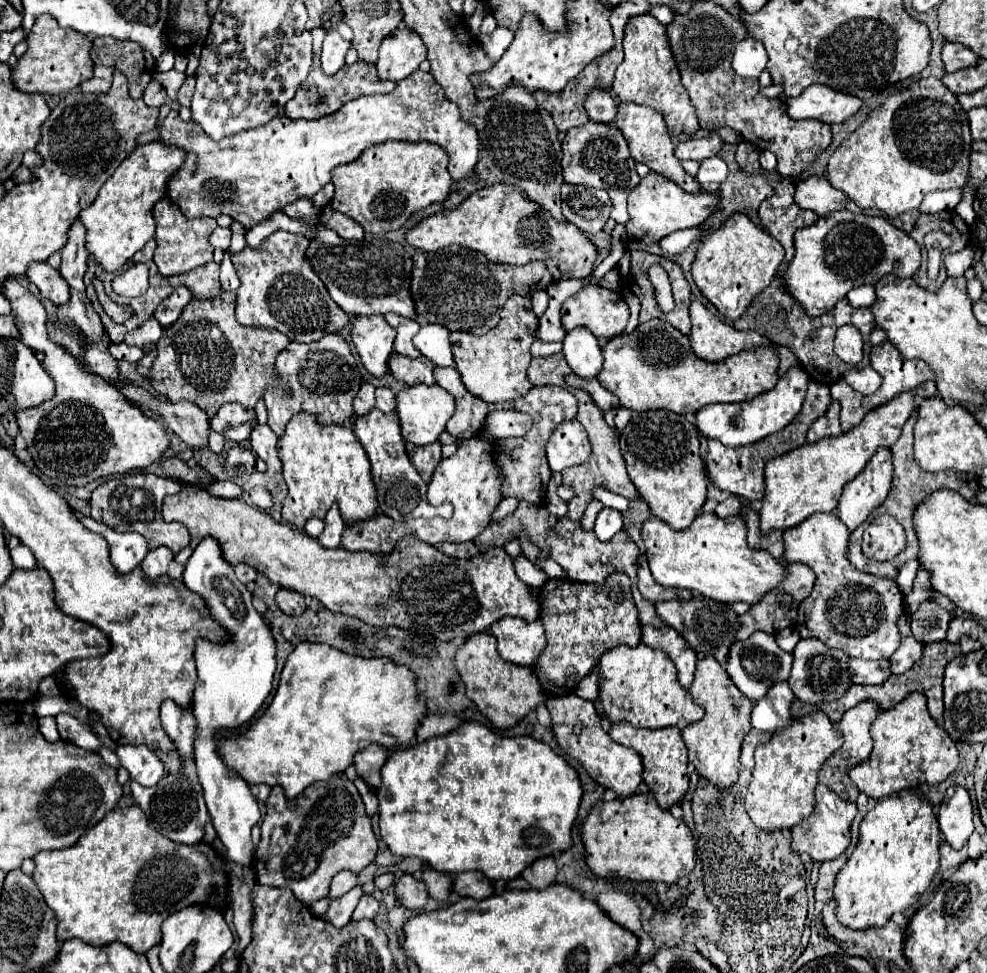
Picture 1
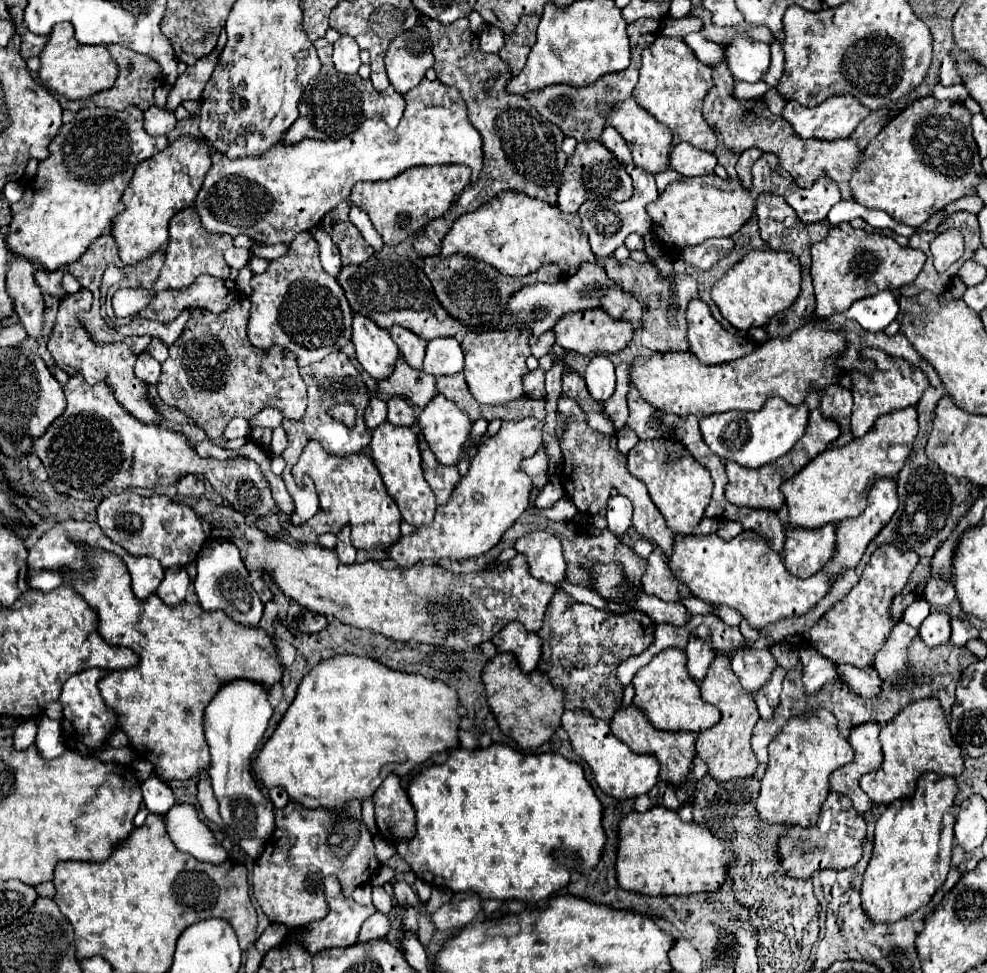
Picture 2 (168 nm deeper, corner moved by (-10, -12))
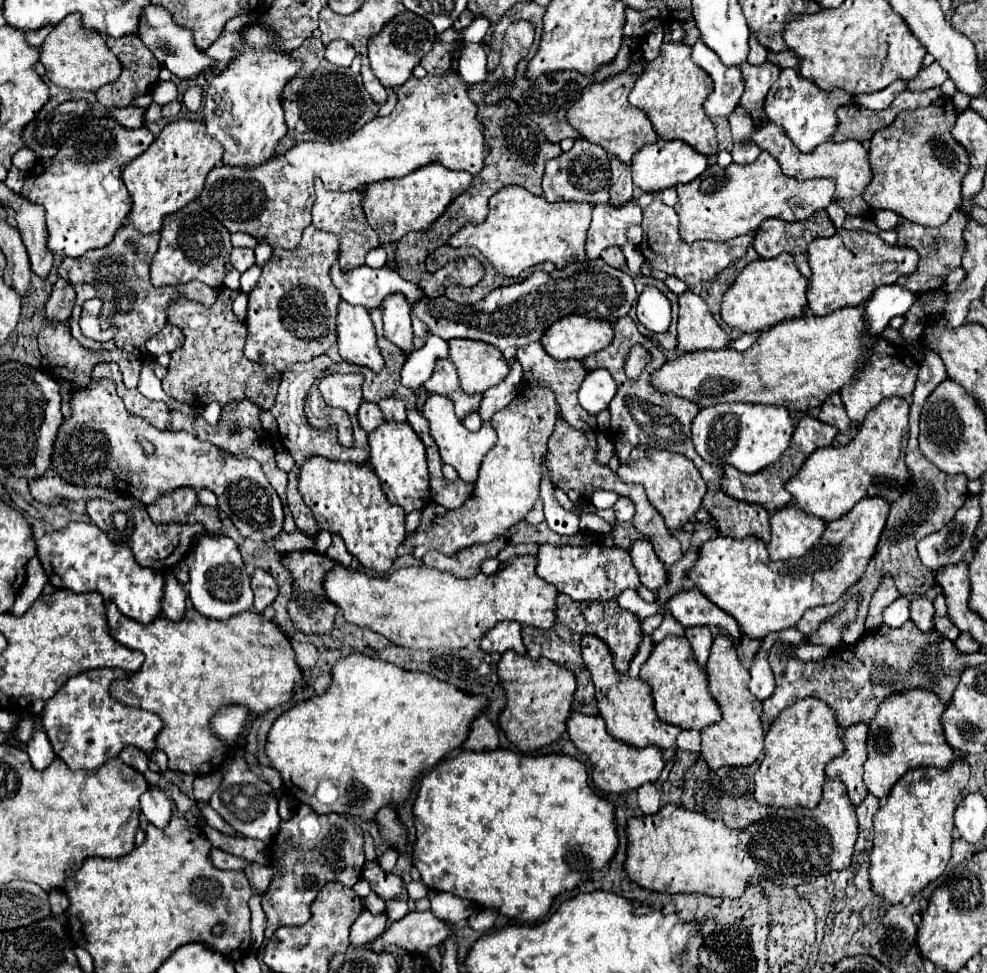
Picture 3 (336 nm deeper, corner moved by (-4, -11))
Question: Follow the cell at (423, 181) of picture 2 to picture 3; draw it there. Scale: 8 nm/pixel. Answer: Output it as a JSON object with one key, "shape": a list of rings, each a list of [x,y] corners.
{"shape":[[[440,163],[424,165],[414,173],[400,179],[386,179],[372,183],[364,189],[364,199],[360,201],[368,225],[378,233],[380,245],[396,243],[410,231],[424,231],[432,225],[442,213],[444,207],[470,187],[472,175],[464,171],[450,171]]]}

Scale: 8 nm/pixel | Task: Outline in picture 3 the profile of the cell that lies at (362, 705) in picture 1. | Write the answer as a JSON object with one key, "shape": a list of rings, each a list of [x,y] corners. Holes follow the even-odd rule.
{"shape":[[[352,653],[340,657],[330,669],[332,681],[328,689],[312,699],[296,703],[282,713],[268,733],[264,747],[270,767],[274,767],[284,783],[284,791],[310,805],[316,813],[354,813],[362,821],[372,821],[384,805],[398,807],[410,793],[412,779],[426,767],[434,767],[446,753],[460,747],[468,735],[470,721],[482,711],[484,697],[466,695],[454,685],[438,681],[428,673],[404,671],[392,663]],[[320,781],[330,781],[338,789],[338,799],[324,805],[316,799]]]}

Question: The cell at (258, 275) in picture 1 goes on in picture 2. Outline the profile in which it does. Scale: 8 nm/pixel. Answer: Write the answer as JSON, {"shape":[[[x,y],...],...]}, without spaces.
{"shape":[[[302,232],[296,236],[288,252],[268,264],[268,270],[260,276],[254,276],[252,282],[252,296],[250,296],[250,322],[248,322],[248,338],[252,346],[256,348],[272,348],[280,346],[284,350],[290,350],[296,354],[298,366],[310,366],[330,352],[340,350],[342,346],[348,344],[352,338],[352,308],[348,306],[348,300],[342,292],[342,286],[326,274],[326,270],[320,264],[320,252],[318,252],[318,242],[310,232]]]}

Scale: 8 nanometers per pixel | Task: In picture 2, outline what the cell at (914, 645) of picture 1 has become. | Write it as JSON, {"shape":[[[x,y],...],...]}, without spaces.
{"shape":[[[902,620],[894,626],[894,632],[890,632],[890,640],[886,640],[886,648],[882,648],[882,652],[878,652],[878,656],[874,656],[874,670],[878,672],[878,676],[882,676],[882,680],[886,680],[888,676],[892,676],[896,672],[906,670],[908,644],[912,642],[912,638],[916,634],[918,634],[918,630],[910,628]]]}

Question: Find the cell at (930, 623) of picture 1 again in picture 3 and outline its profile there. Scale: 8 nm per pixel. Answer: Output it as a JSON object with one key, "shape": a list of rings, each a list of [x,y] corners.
{"shape":[[[918,597],[918,599],[912,599],[912,607],[910,607],[910,615],[912,615],[912,621],[914,625],[928,633],[934,629],[934,605],[924,599],[924,597]]]}

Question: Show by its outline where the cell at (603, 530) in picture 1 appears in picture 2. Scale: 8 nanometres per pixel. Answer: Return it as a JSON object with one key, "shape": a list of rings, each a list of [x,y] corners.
{"shape":[[[614,496],[608,500],[606,506],[606,518],[608,518],[608,528],[612,534],[622,536],[628,532],[628,528],[632,526],[632,504],[630,500],[626,500],[624,496]]]}

